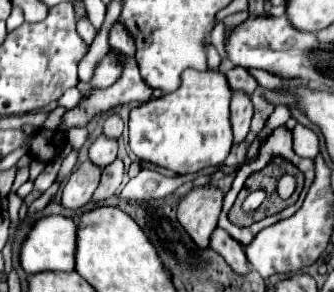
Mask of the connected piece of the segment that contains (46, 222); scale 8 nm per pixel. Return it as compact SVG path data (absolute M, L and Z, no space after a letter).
M63 215L41 217L31 225L21 249L19 249L19 265L25 273L41 273L41 271L73 271L75 263L75 231L77 223Z

